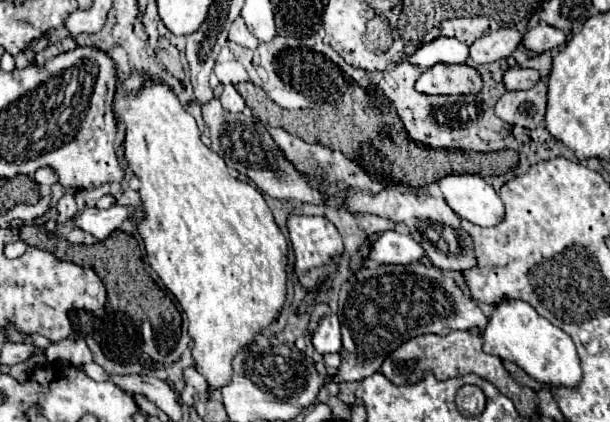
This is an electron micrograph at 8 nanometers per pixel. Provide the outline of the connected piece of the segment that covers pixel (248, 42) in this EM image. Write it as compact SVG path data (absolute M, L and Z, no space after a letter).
M241 16L231 24L229 40L237 42L237 44L241 44L241 46L245 46L245 48L251 48L251 50L257 48L257 38L247 30L247 26L245 26L245 22L243 22Z

